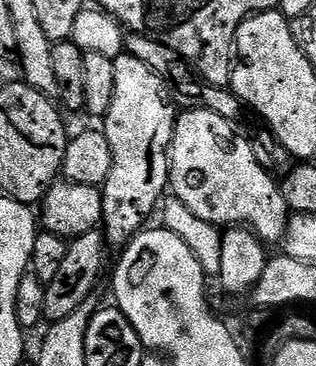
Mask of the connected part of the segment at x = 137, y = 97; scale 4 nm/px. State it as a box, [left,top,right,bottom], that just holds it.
[102,55,178,251]

